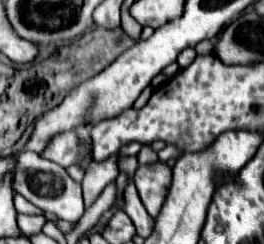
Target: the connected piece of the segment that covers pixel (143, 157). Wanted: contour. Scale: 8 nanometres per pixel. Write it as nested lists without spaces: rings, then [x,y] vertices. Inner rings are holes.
[[[150,144],[143,145],[139,153],[137,154],[138,163],[149,164],[158,161],[157,153],[151,148]]]

